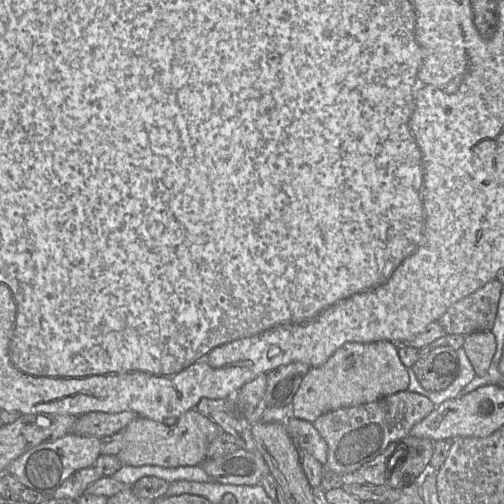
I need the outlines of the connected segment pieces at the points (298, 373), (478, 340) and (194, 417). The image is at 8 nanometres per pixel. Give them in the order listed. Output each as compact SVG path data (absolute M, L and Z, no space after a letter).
M293 362L270 371L267 374L267 407L291 406L296 392L310 369L310 365L306 363Z
M492 330L472 332L466 335L463 348L476 375L484 376L496 352L496 338Z
M196 408L183 413L172 425L137 416L123 430L124 443L117 456L123 465L136 467L154 465L176 468L201 465L208 458L210 442L220 432L221 428Z

